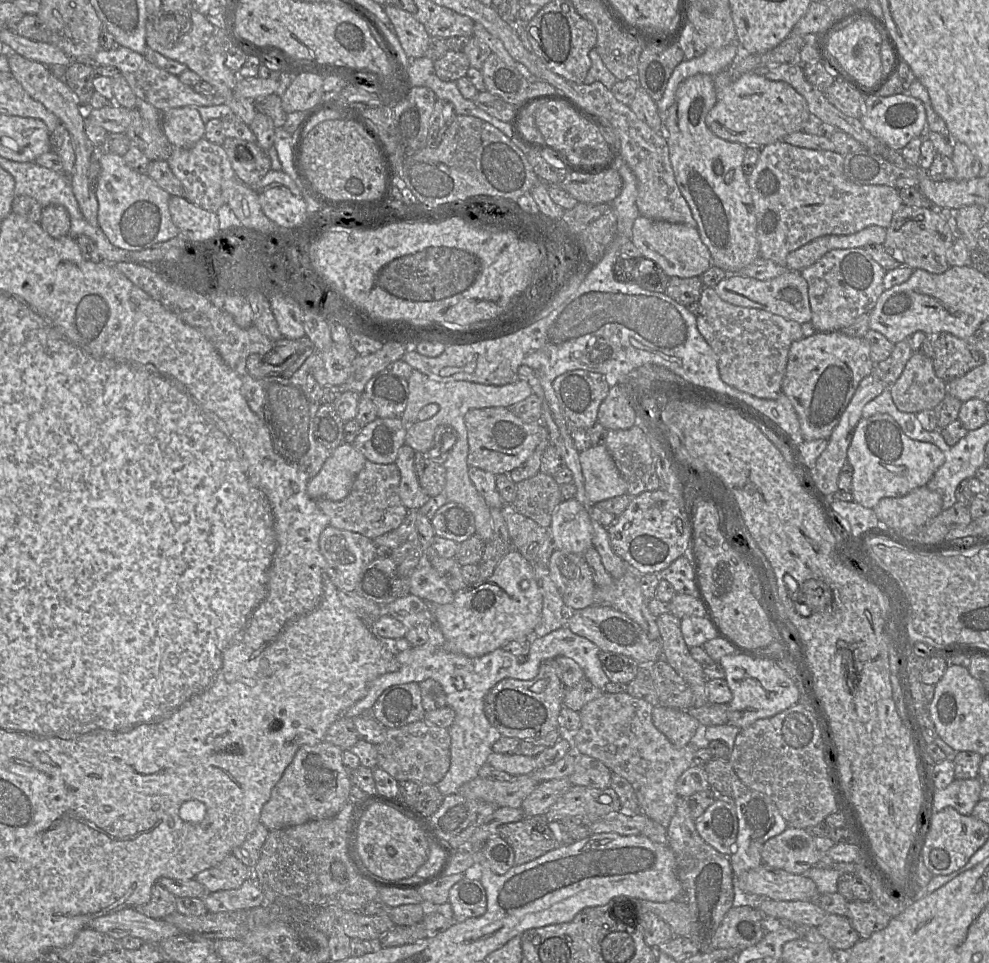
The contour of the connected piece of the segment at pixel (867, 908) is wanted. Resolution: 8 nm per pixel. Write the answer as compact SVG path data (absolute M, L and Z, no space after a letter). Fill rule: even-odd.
M850 901L846 916L860 939L867 939L889 924L891 917L880 910L872 901Z

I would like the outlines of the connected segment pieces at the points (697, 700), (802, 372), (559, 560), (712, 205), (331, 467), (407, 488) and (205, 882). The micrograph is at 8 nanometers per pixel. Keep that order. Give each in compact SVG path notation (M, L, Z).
M672 613L656 617L660 631L662 657L690 685L694 694L694 706L701 707L709 702L707 677L703 666L690 653L681 631L681 619Z
M842 331L818 332L793 341L788 355L782 392L790 399L800 422L805 441L829 439L833 429L850 403L860 382L875 368L870 354L870 344L864 337L851 337Z
M555 549L548 567L550 576L569 610L575 611L594 604L596 584L583 555Z
M697 74L678 87L672 106L662 116L663 132L668 143L669 157L677 186L691 209L701 241L709 249L712 265L734 274L760 257L756 237L756 216L747 176L742 168L746 146L716 136L706 124L706 116L717 102L714 76Z
M343 442L324 462L321 470L309 480L307 493L314 500L343 500L351 491L366 457L352 444Z
M404 444L395 461L400 471L399 495L408 510L420 509L430 498L419 484L414 458L415 450Z
M235 855L226 856L219 864L198 873L196 879L207 892L239 888L253 876L253 870L244 865Z

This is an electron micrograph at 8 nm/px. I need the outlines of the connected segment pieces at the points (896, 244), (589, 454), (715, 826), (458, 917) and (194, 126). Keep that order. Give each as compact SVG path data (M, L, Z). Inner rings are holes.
M903 205L886 228L883 249L897 259L901 265L912 269L923 269L933 274L942 274L949 269L947 255L955 241L952 224L934 207L921 208Z
M605 445L591 446L580 452L579 461L591 504L627 494L627 483Z
M718 797L695 820L701 838L718 852L730 856L735 847L738 834L738 817L734 799Z
M474 871L466 872L466 876L451 887L448 902L456 922L479 917L486 912L486 890Z
M199 107L172 108L162 113L161 128L173 147L191 147L205 135Z

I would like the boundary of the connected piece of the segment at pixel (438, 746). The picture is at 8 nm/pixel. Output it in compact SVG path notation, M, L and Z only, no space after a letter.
M419 720L395 729L387 729L386 739L376 746L377 767L400 781L413 781L419 785L440 782L450 768L451 736L449 729Z

